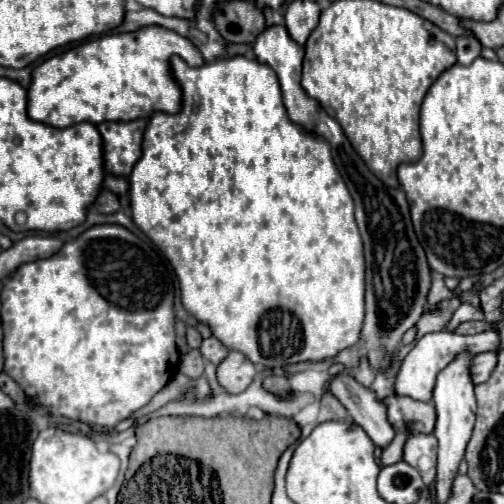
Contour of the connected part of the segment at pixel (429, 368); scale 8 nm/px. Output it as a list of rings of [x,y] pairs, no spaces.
[[[494,330],[482,332],[482,334],[474,334],[474,336],[460,336],[454,332],[432,332],[422,336],[420,340],[416,340],[414,348],[406,354],[406,358],[402,360],[402,366],[396,374],[396,382],[394,382],[394,394],[396,396],[410,396],[414,400],[420,402],[430,402],[432,400],[432,388],[436,384],[436,374],[446,368],[460,352],[486,352],[486,350],[500,350],[500,336]]]

